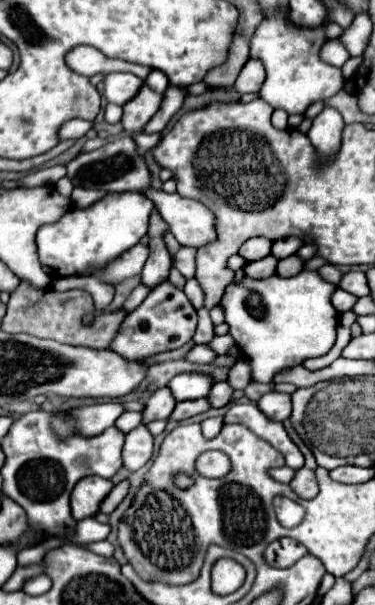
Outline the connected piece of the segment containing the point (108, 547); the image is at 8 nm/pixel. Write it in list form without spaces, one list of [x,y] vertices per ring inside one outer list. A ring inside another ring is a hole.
[[[98,541],[98,543],[90,543],[90,545],[84,545],[86,549],[92,549],[94,553],[98,555],[106,555],[106,557],[112,557],[114,555],[114,545],[110,541]]]

